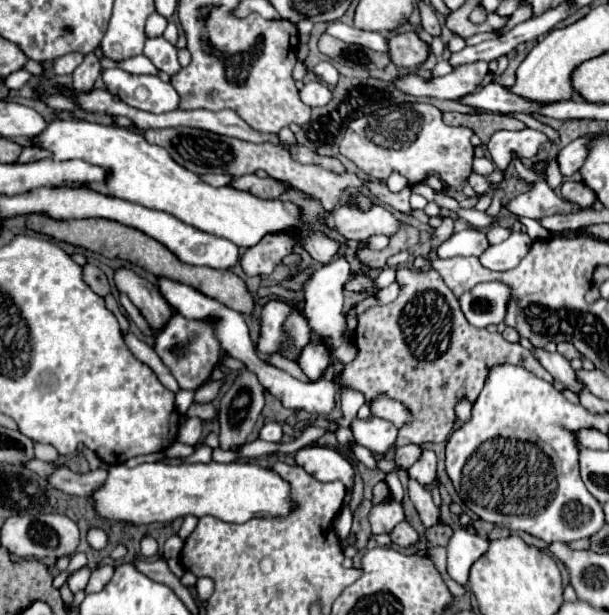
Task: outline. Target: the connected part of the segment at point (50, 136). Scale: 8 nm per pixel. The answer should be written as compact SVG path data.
M57 119L51 121L41 135L31 139L31 147L51 151L55 161L81 159L91 165L99 165L107 171L105 179L97 183L85 183L85 187L107 197L117 197L145 205L149 209L171 213L183 223L215 237L229 239L241 249L257 245L265 233L301 229L299 209L293 203L279 199L261 201L251 193L237 191L233 187L211 187L203 183L199 175L175 163L163 147L147 143L147 139L133 129L75 119Z

